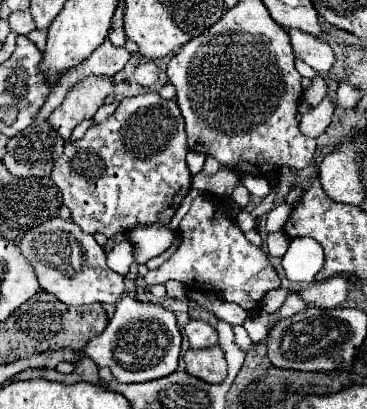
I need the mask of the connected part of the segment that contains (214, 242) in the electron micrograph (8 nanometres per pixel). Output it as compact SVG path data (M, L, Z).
M196 196L190 212L178 226L178 234L180 234L178 250L160 268L148 270L148 274L144 276L146 284L166 284L168 280L178 280L190 288L200 288L204 292L218 292L218 294L222 294L224 300L234 302L234 304L242 306L244 310L250 310L250 312L260 310L264 294L278 288L280 278L278 278L274 266L270 264L268 256L262 252L262 248L258 248L246 240L244 232L238 228L238 224L234 220L230 220L230 216L226 214L224 208L226 208L226 198Z

